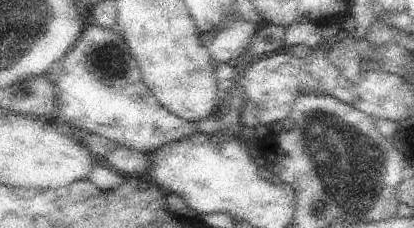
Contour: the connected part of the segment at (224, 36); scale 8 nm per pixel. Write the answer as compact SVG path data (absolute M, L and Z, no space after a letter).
M243 18L227 22L226 27L220 29L207 46L211 58L218 64L237 59L248 46L252 45L257 30L252 22L246 22Z

